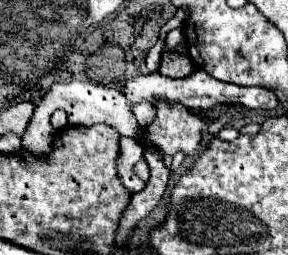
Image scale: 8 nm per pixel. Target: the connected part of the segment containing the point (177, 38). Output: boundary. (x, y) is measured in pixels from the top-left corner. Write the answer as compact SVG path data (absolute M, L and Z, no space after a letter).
M184 27L173 29L167 34L165 39L166 49L173 51L177 45L182 43L184 40Z

